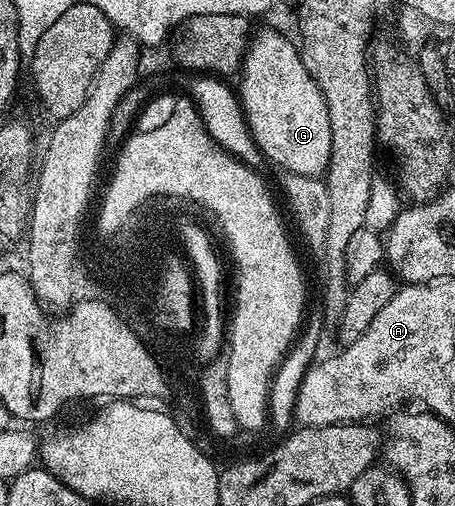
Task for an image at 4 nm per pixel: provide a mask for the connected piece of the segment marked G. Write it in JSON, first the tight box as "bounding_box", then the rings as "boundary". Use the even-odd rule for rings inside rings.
{"bounding_box":[239,30,331,177],"boundary":[[[261,30],[249,39],[249,49],[245,52],[245,60],[241,64],[239,79],[239,97],[249,130],[261,149],[264,157],[282,166],[282,171],[290,174],[302,174],[305,177],[324,175],[329,168],[331,156],[331,120],[327,116],[327,104],[323,100],[323,92],[315,84],[315,80],[303,68],[300,49],[293,46],[277,30]]]}

